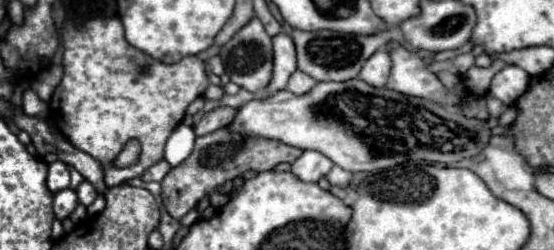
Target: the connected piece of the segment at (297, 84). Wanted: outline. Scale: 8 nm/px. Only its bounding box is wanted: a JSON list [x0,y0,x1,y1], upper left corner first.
[288,71,316,95]

